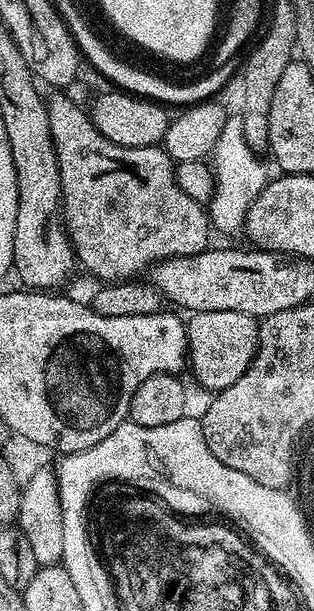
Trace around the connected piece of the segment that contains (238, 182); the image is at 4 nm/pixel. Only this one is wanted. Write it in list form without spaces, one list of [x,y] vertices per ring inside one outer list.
[[[231,114],[226,117],[223,130],[211,155],[211,169],[214,176],[214,194],[210,198],[207,212],[212,227],[231,234],[238,232],[245,225],[250,206],[258,198],[269,181],[264,164],[256,160],[256,153],[250,148],[243,136],[243,124],[240,115]]]

